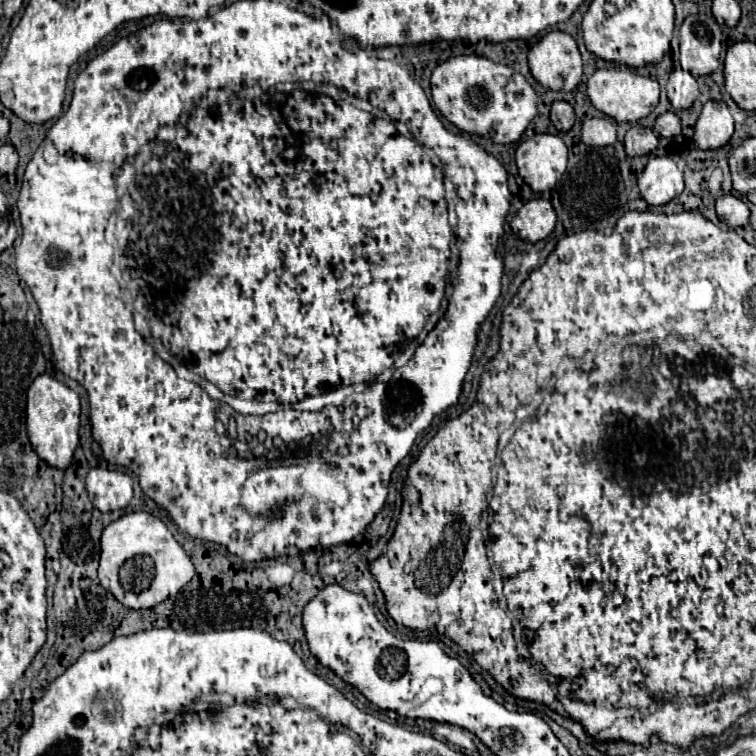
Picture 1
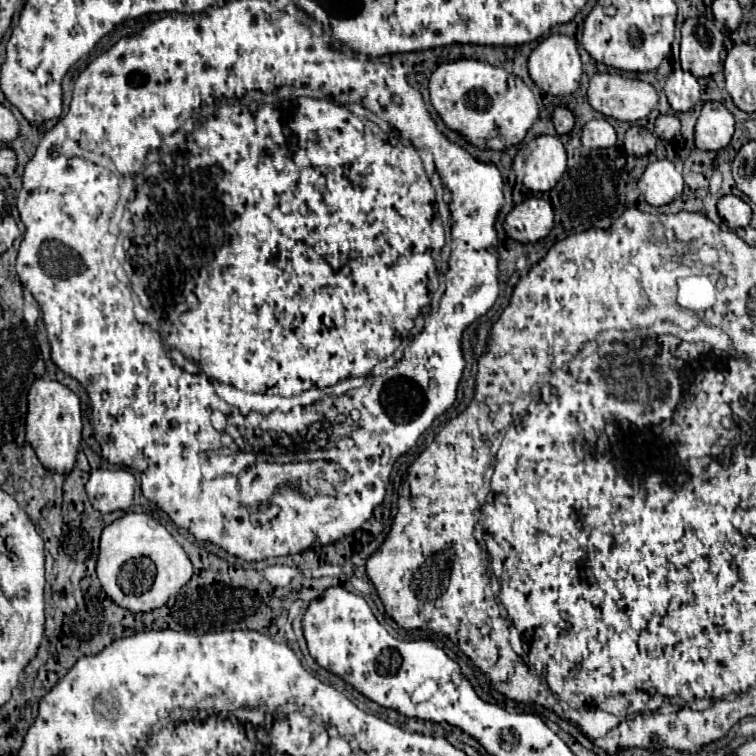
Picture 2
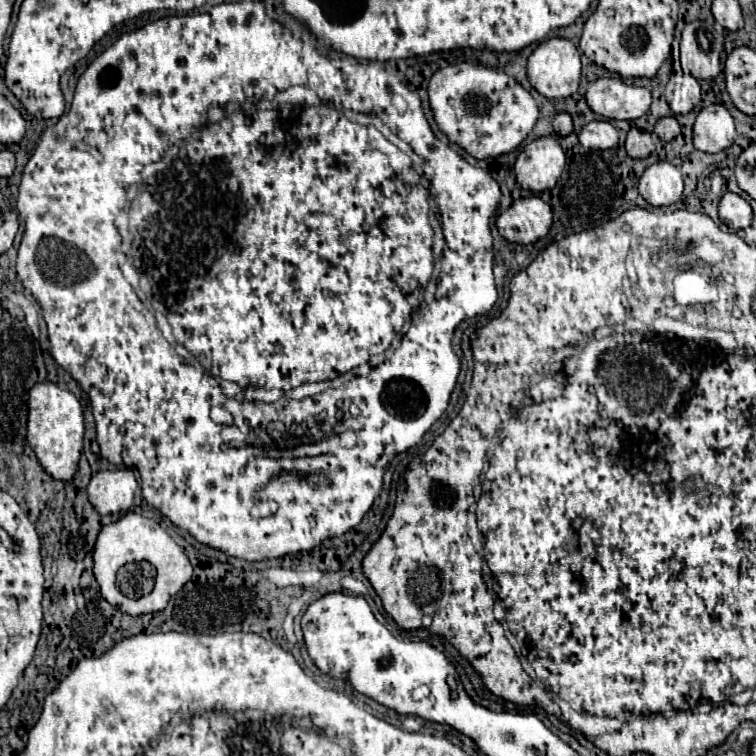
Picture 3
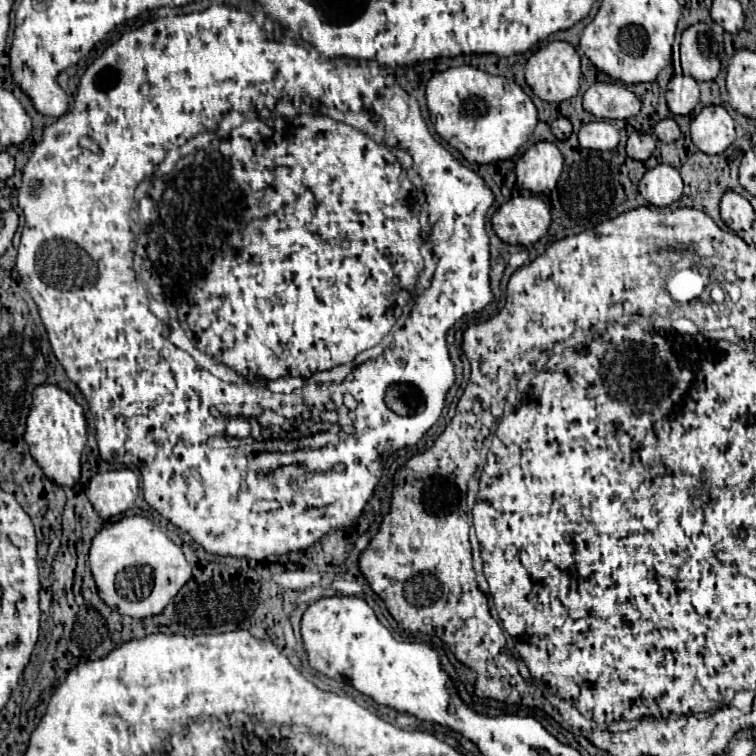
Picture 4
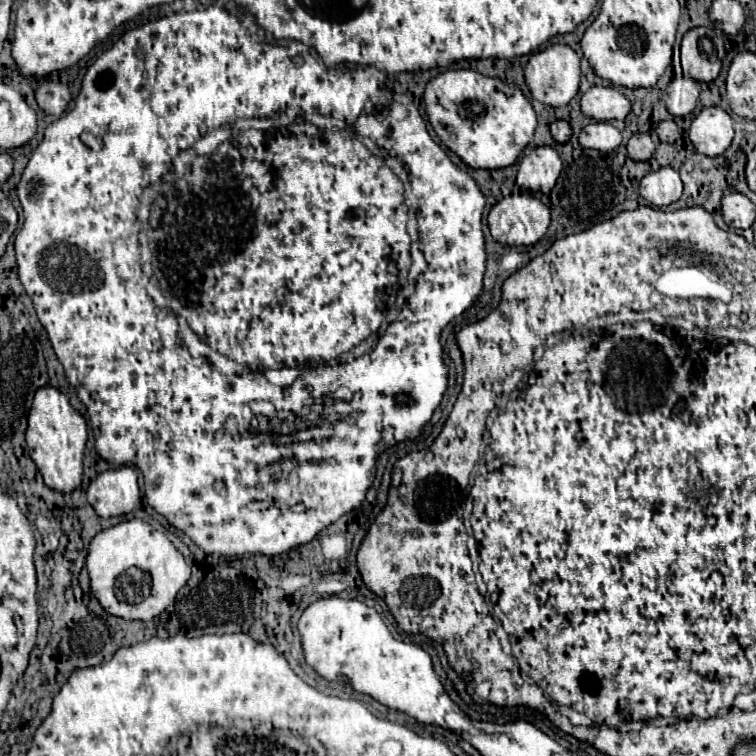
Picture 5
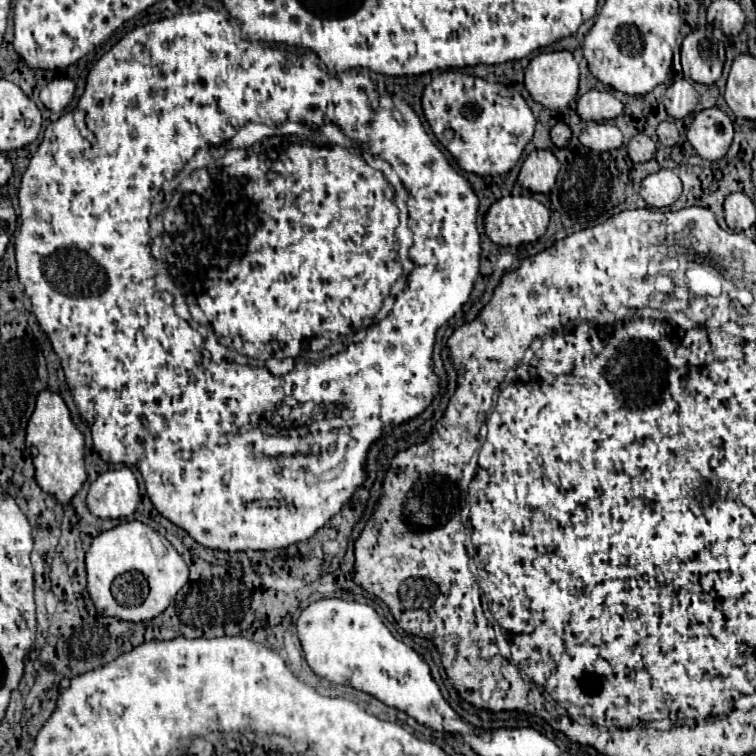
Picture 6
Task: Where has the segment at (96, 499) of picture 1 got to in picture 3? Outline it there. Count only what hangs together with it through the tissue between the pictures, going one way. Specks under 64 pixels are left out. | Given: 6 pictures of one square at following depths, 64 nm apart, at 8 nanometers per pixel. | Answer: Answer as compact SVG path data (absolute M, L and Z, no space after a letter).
M128 468L96 472L88 484L88 500L102 516L126 512L132 508L136 488L136 476Z

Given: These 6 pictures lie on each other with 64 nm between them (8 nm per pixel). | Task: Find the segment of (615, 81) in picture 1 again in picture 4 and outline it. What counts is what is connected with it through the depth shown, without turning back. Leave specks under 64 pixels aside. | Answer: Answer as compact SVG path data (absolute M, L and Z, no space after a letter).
M596 82L592 84L584 98L584 110L600 120L624 120L640 112L640 98L622 84Z

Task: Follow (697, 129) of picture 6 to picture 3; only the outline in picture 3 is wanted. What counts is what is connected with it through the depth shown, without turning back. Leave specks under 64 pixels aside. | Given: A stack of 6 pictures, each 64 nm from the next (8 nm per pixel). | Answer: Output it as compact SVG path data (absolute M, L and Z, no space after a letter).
M710 104L700 110L694 122L694 146L702 152L716 154L736 140L734 118L722 104Z

